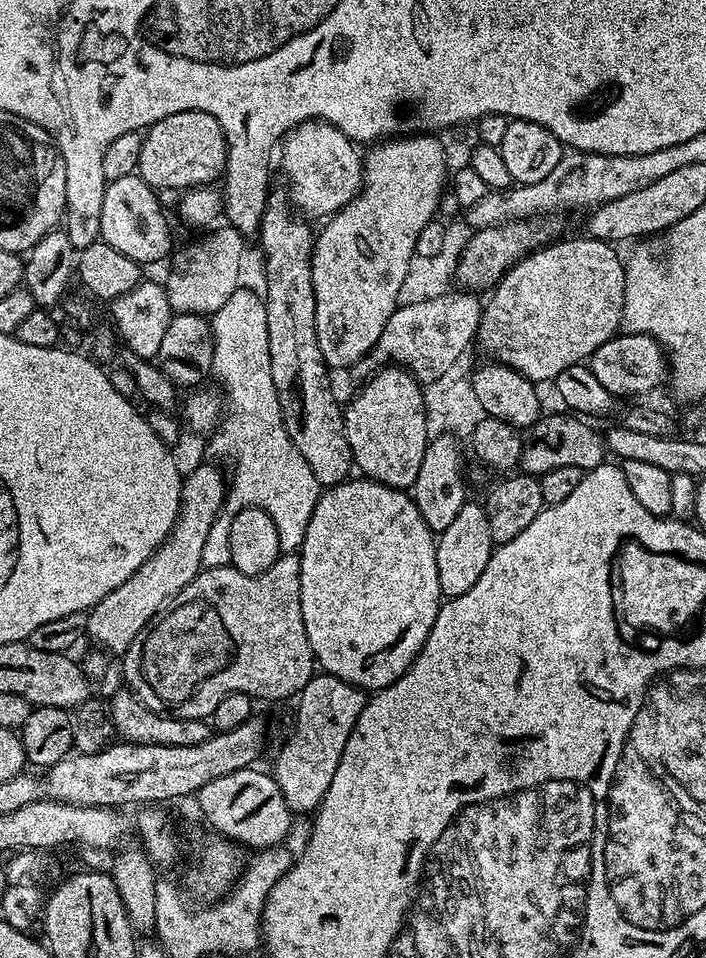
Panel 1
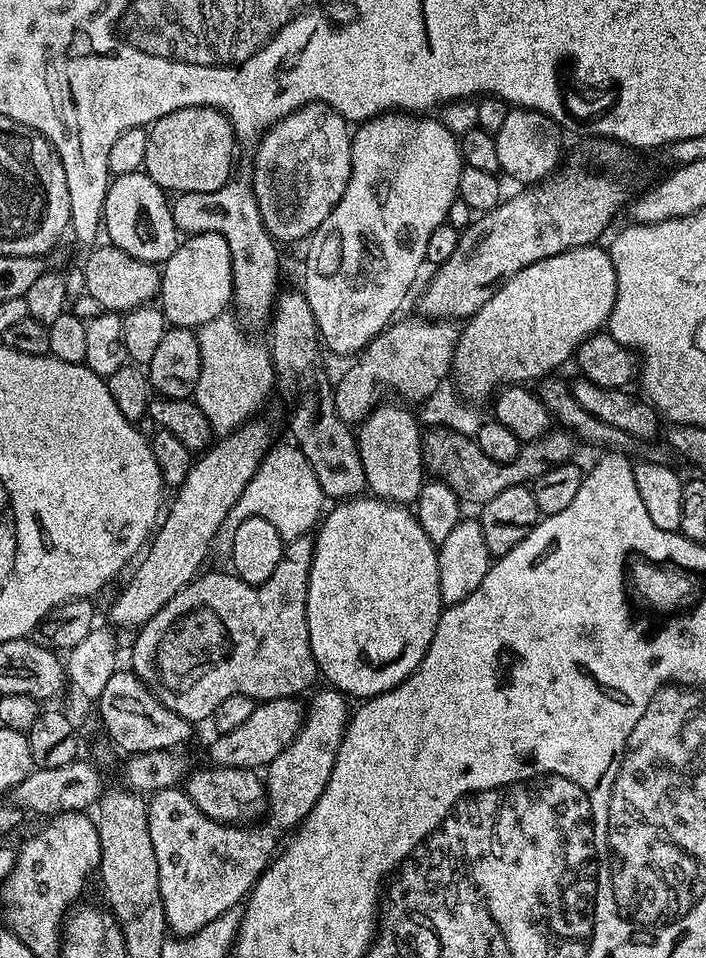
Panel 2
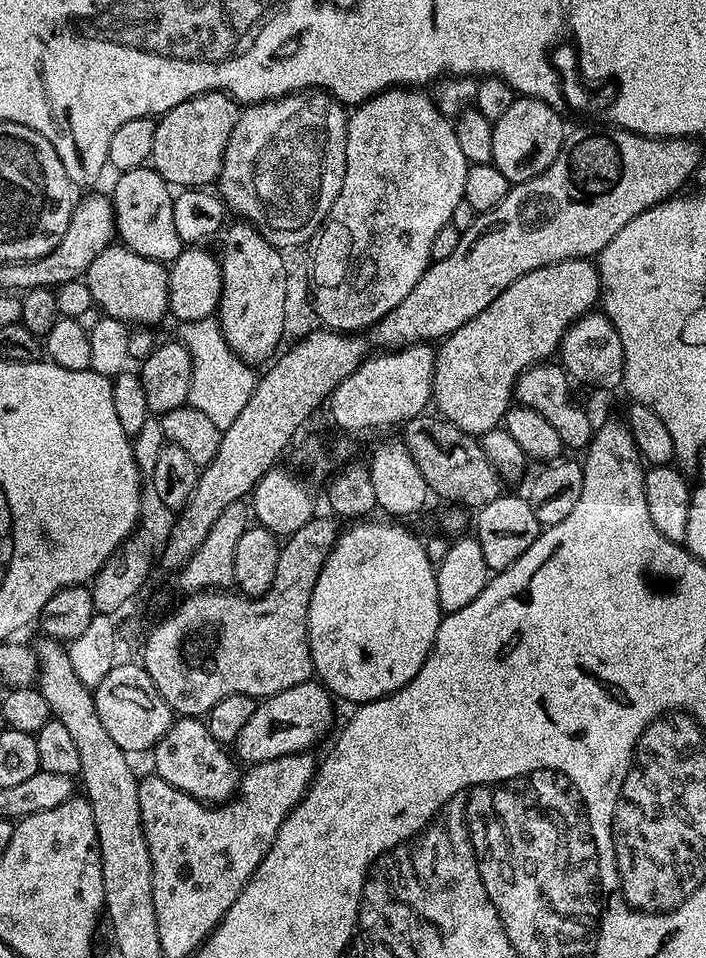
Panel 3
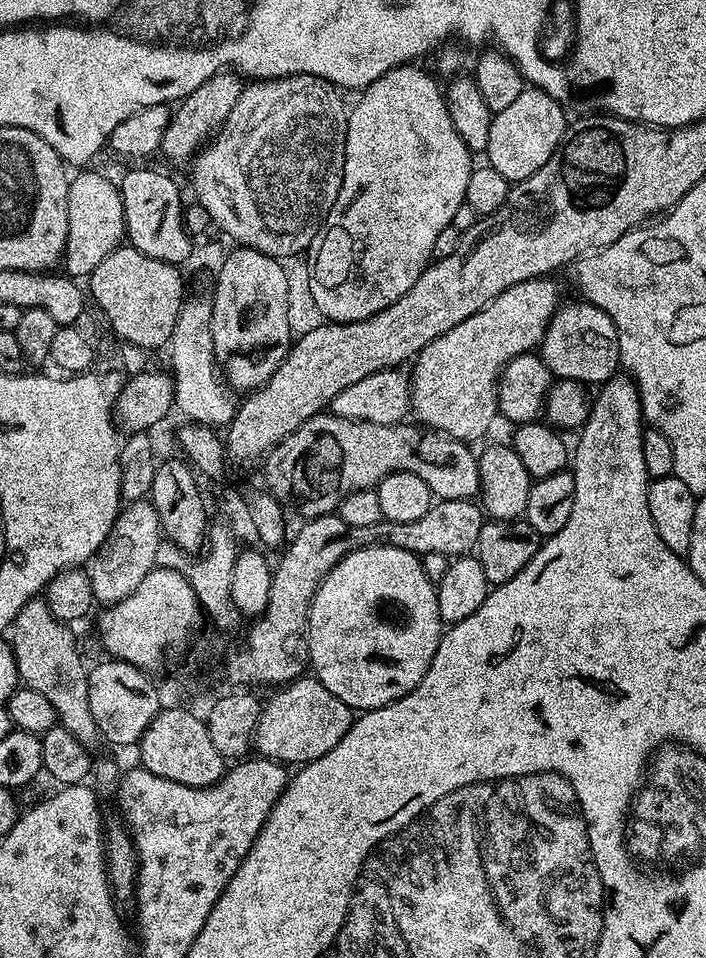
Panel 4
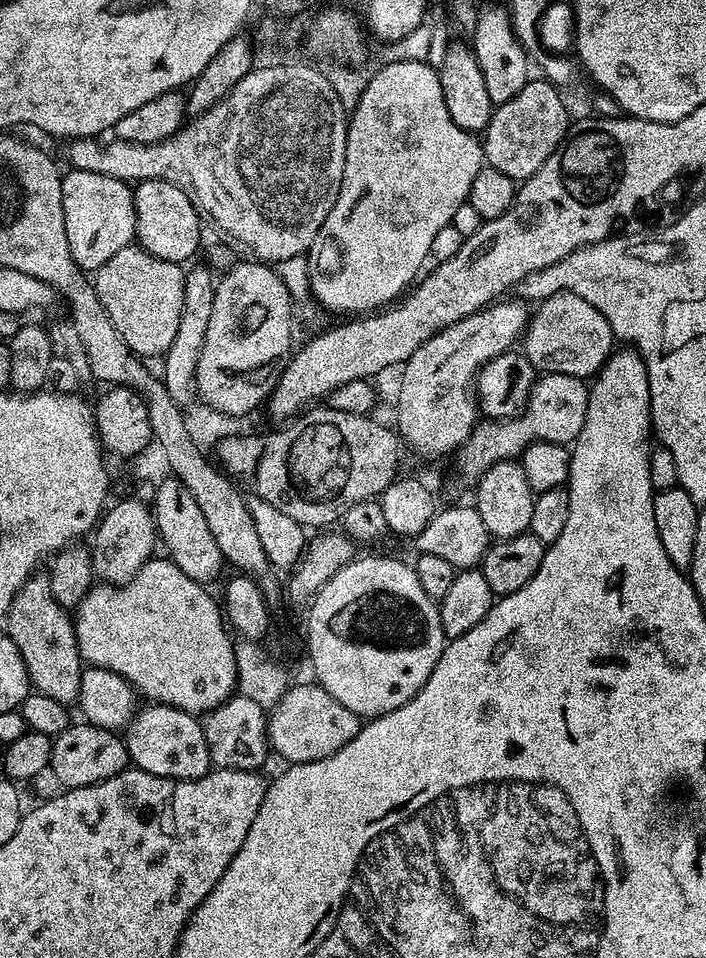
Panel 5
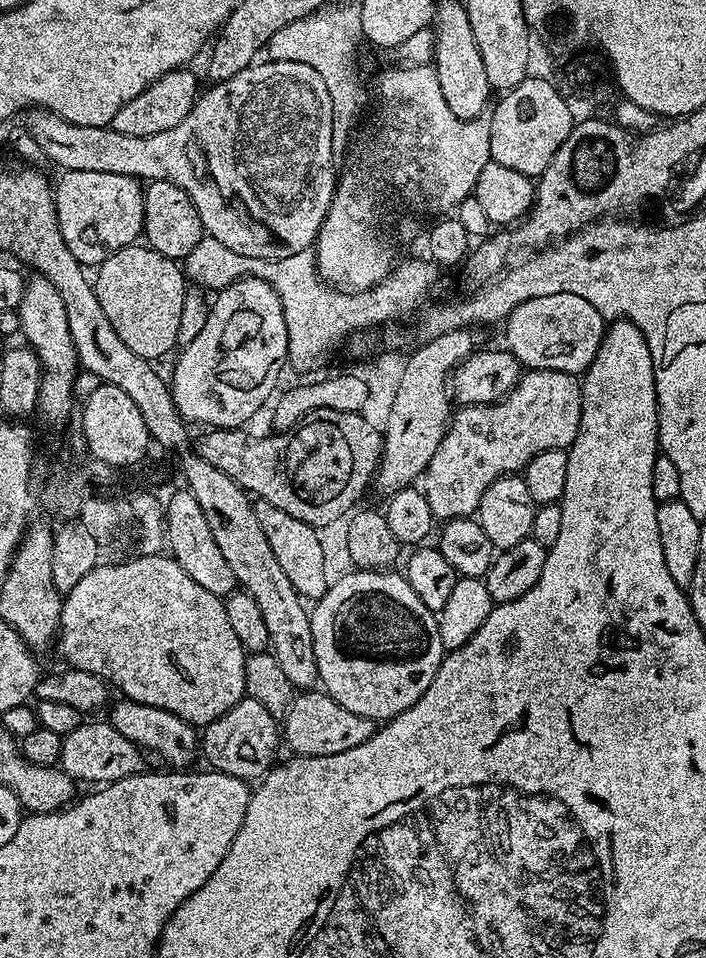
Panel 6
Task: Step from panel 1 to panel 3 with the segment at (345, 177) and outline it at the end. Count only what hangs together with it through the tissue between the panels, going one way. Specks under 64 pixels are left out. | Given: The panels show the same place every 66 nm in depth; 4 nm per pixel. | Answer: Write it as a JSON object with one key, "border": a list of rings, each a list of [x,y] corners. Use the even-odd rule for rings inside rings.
{"border":[[[305,90],[303,92],[292,92],[288,96],[279,96],[277,100],[264,100],[261,104],[247,105],[241,111],[238,122],[234,126],[234,134],[230,134],[230,142],[224,151],[224,161],[222,170],[218,177],[218,195],[229,209],[237,212],[241,221],[247,222],[266,238],[276,248],[284,246],[307,245],[317,230],[322,226],[322,222],[330,214],[330,206],[334,206],[334,198],[338,198],[338,190],[342,190],[342,178],[346,174],[346,134],[348,133],[349,113],[345,105],[341,104],[335,96],[323,90]]]}

